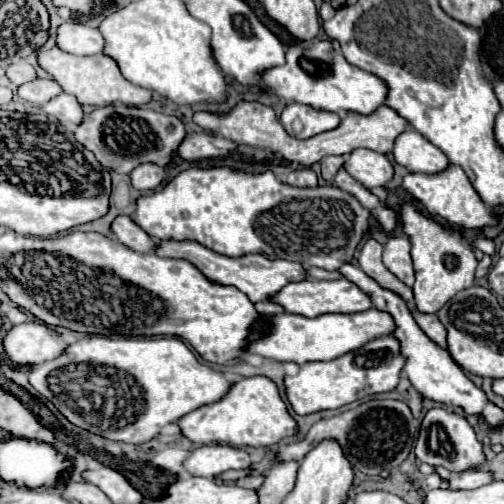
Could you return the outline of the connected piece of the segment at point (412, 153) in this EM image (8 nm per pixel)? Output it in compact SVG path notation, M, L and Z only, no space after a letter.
M413 128L405 130L393 148L395 162L405 166L409 172L421 174L439 174L449 168L449 158L433 146L425 136L415 132Z

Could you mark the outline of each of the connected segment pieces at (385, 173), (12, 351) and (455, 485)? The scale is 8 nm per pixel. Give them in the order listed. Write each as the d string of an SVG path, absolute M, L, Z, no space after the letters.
M365 148L353 150L343 168L369 190L377 186L385 186L393 178L391 160L385 154Z
M27 322L13 326L13 330L7 332L3 346L15 366L33 366L59 358L67 344L55 328L39 322Z
M465 470L465 472L459 472L459 474L453 474L451 480L449 480L449 488L451 490L475 490L479 486L485 486L493 480L491 472L485 470Z

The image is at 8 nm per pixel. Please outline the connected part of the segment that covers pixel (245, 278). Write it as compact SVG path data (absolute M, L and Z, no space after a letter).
M167 240L167 242L161 242L155 252L157 252L157 256L165 256L165 258L189 260L209 280L219 282L219 284L231 284L231 286L239 288L241 292L245 292L253 302L273 298L273 294L277 294L287 284L301 282L307 278L307 270L299 262L289 262L289 260L281 260L281 258L267 258L263 254L245 254L239 258L229 258L229 256L217 254L197 242L171 242L171 240Z

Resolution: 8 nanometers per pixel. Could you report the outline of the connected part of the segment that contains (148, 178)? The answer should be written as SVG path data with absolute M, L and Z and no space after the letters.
M141 164L131 172L131 182L137 190L155 190L163 184L165 170L157 164Z

